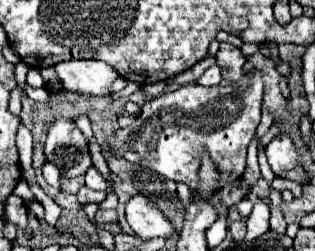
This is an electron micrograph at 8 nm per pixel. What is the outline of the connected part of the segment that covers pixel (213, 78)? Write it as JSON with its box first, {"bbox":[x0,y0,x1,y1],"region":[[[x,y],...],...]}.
{"bbox":[197,65,223,87],"region":[[[213,65],[207,72],[197,80],[197,84],[201,84],[201,86],[211,87],[215,86],[215,84],[220,84],[223,81],[222,70],[218,65]]]}

